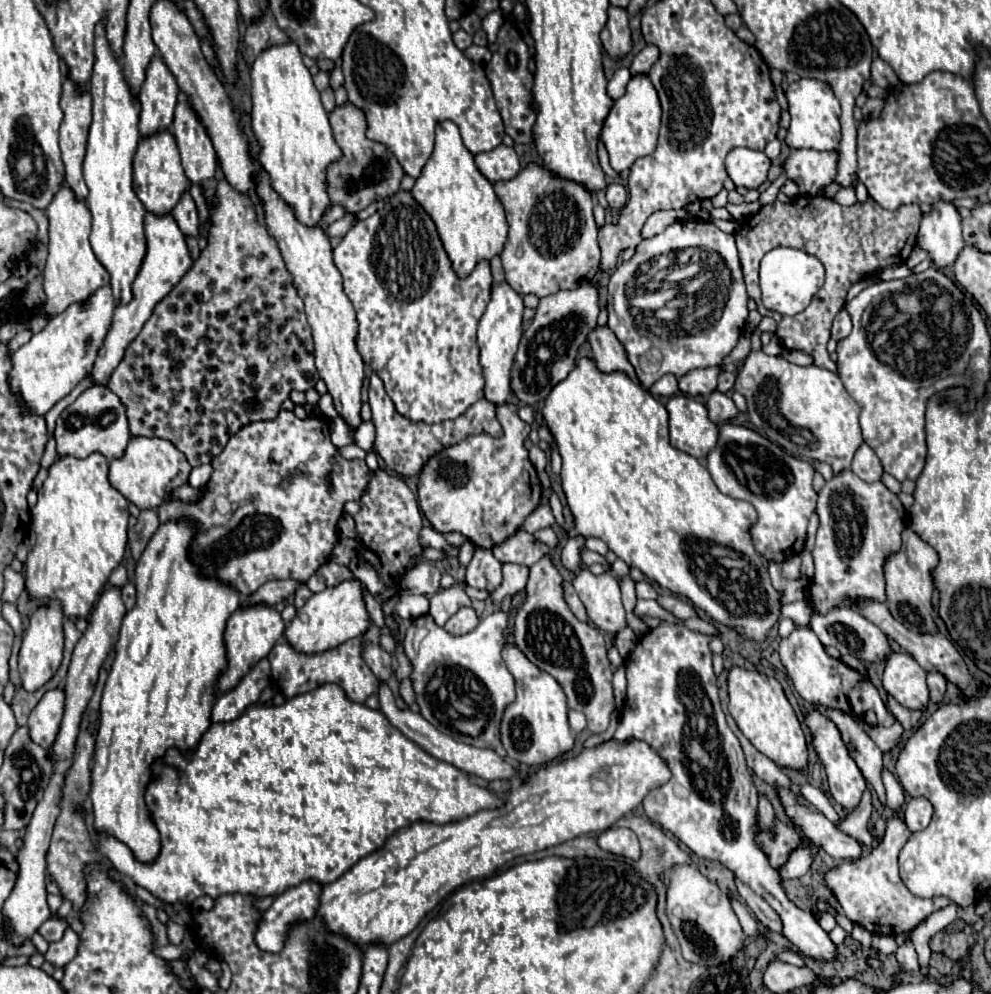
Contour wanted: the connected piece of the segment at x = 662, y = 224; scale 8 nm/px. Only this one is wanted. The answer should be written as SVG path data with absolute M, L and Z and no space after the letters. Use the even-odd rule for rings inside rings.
M678 209L678 211L656 211L648 217L648 221L644 223L644 229L642 229L642 235L644 237L654 237L658 233L662 233L668 225L676 223L676 221L682 221L684 217L688 215L686 209Z

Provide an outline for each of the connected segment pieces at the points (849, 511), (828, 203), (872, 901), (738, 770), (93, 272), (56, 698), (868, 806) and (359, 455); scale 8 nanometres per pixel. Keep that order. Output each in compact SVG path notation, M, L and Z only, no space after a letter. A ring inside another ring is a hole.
M850 469L840 471L830 481L824 483L824 487L818 491L816 501L816 513L818 513L818 533L816 533L816 545L812 551L814 557L814 577L810 581L810 603L814 611L830 611L832 607L844 605L844 599L872 599L872 601L886 601L884 595L884 575L882 575L882 563L886 561L886 555L892 555L898 551L902 543L902 529L906 527L906 509L898 501L898 497L882 483L866 483L858 475L854 475Z
M800 195L788 203L776 199L774 203L762 205L762 209L752 219L746 219L736 229L736 245L740 251L740 263L744 269L748 295L756 301L758 311L762 315L768 315L778 323L776 335L780 337L786 349L800 349L812 355L818 367L836 371L836 363L832 363L832 359L826 353L826 343L830 339L830 327L834 315L844 307L844 297L848 287L858 283L864 275L884 269L886 265L904 263L916 245L920 215L922 211L918 205L902 205L898 207L898 211L886 211L870 197L866 203L856 201L850 207L838 205L836 201L824 195L816 197ZM778 245L802 249L810 255L816 255L826 267L824 287L814 295L812 303L802 313L792 317L770 311L760 303L758 263L762 255L770 251L770 247Z
M896 815L888 821L886 837L878 847L854 861L844 861L836 869L826 873L826 883L832 893L838 897L844 913L850 921L862 925L870 933L886 933L900 935L912 931L918 923L922 923L932 911L938 911L950 903L946 897L922 899L908 891L904 881L898 875L898 853L904 847L910 831L906 831L906 823Z
M662 621L658 627L644 633L632 653L626 659L626 677L628 677L628 697L622 711L620 725L614 733L614 739L642 739L666 759L672 769L672 779L668 785L658 787L644 799L644 811L652 823L658 823L662 829L674 833L684 845L688 845L698 857L716 859L728 867L744 885L748 885L756 895L766 899L766 903L780 915L784 923L784 937L796 945L806 957L832 961L836 959L836 945L830 941L828 933L818 925L814 913L798 909L782 887L782 877L776 867L768 863L768 855L756 845L758 831L758 793L752 783L750 773L746 771L744 753L740 741L728 727L720 701L716 675L712 669L712 651L708 641L712 635L694 633L682 625Z
M62 183L56 191L50 205L44 209L44 215L48 219L48 259L44 269L46 283L46 303L44 311L48 315L62 313L68 305L86 301L98 287L110 283L108 271L100 265L96 259L92 247L90 247L90 211L82 199L74 195L74 191L68 187L68 183Z
M50 689L42 695L38 705L30 713L28 719L30 737L44 749L48 749L58 735L60 721L64 715L64 701L66 693L62 689Z
M870 789L864 791L858 807L840 823L840 831L858 839L860 845L866 845L870 847L872 845L872 835L868 833L868 819L870 819L870 813L872 813L872 793Z
M347 445L339 448L340 455L346 459L365 459L366 453L363 449L359 448L357 445Z

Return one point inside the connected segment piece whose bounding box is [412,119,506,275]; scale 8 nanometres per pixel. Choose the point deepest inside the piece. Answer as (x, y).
(470, 218)

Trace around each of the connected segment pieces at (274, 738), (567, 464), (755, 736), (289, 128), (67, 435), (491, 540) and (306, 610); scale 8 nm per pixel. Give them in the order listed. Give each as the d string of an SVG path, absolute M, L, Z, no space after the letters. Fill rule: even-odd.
M324 683L324 685L316 687L314 691L296 695L280 707L254 703L254 705L246 707L244 713L234 721L212 723L208 727L208 731L202 735L196 749L190 749L186 753L180 753L180 749L176 749L176 747L168 749L164 757L160 757L152 763L152 781L146 785L144 799L146 799L148 811L150 811L150 819L160 833L162 847L160 847L158 857L152 863L142 863L134 857L134 853L130 851L128 845L124 845L116 837L106 835L102 831L96 831L96 849L112 863L112 867L120 875L130 877L136 885L148 889L162 903L188 903L188 901L192 903L194 899L198 899L202 895L218 897L224 893L244 893L244 895L252 893L258 897L266 897L266 895L276 897L282 891L286 891L302 881L310 881L310 879L318 881L322 885L328 885L328 883L336 881L340 875L344 875L362 857L366 857L368 853L382 847L386 837L390 837L394 831L408 827L414 821L422 819L422 821L432 821L432 823L450 823L450 821L458 821L468 815L474 815L480 809L498 807L502 803L500 797L494 795L492 791L488 791L486 787L470 783L464 771L432 757L418 743L404 737L396 727L392 727L388 723L388 719L384 717L382 711L376 711L376 709L370 709L362 703L350 701L346 697L346 693L342 691L342 687L334 685L334 683Z
M582 357L576 361L574 369L568 373L568 377L564 381L560 381L550 395L544 401L542 407L542 417L550 429L550 433L554 435L558 453L562 457L562 487L568 499L568 507L574 515L576 521L576 531L584 537L598 537L602 539L628 567L638 567L650 581L656 581L660 587L670 589L676 595L684 595L688 597L698 609L704 609L712 619L736 627L746 639L750 641L764 641L768 631L772 629L772 625L780 619L780 593L770 585L770 577L768 577L768 569L762 565L762 557L754 551L752 543L750 543L750 523L754 523L754 507L746 501L740 499L732 499L728 495L722 495L718 491L718 487L714 485L710 473L706 471L704 463L700 463L698 459L694 459L692 455L686 455L684 451L674 449L668 443L668 411L662 403L658 403L638 381L632 381L626 373L622 371L612 371L612 373L604 373L596 367L594 359Z
M732 667L726 677L728 683L728 711L734 717L740 731L750 739L750 743L770 757L780 767L802 769L808 765L806 737L796 719L780 683L774 677L760 675L758 671L748 671L742 667Z
M290 39L286 43L264 49L250 67L250 81L252 81L250 117L252 129L260 143L260 165L268 171L272 185L282 195L282 199L294 207L298 221L306 225L318 225L322 213L330 209L330 199L326 195L326 167L334 163L334 159L340 159L342 151L338 151L338 145L334 143L328 113L320 103L320 93L312 83L308 67L302 63L302 53L298 51L298 45Z
M92 385L86 389L72 405L68 405L58 421L54 431L58 443L58 455L74 455L74 457L88 457L90 453L98 451L108 459L114 455L122 455L126 443L130 441L130 429L126 421L126 407L106 385Z
M512 403L500 405L496 409L498 421L504 429L502 437L490 437L490 435L472 435L466 437L462 443L452 445L436 453L420 471L418 475L418 505L430 525L440 533L458 531L466 535L474 545L490 549L496 543L506 541L510 535L514 535L524 519L540 505L542 487L536 475L534 465L528 459L528 451L524 447L524 439L530 433L530 425L524 423L518 417L518 407Z
M344 579L334 587L326 587L320 593L314 593L302 609L298 609L296 619L286 627L284 637L302 651L302 653L318 653L332 649L348 639L358 637L370 627L370 617L364 603L364 591L360 579Z

